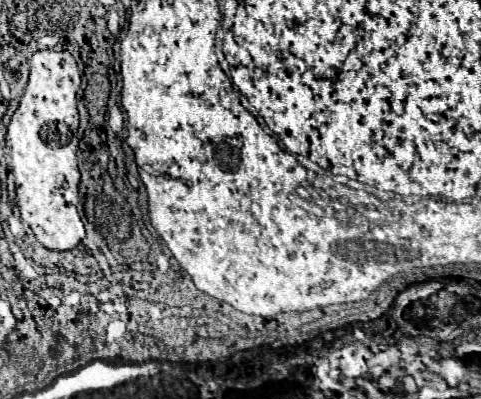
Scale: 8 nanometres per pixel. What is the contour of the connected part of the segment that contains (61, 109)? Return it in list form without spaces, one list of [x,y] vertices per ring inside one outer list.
[[[39,50],[31,56],[31,74],[25,94],[15,110],[7,134],[5,152],[15,176],[17,206],[21,220],[29,224],[39,244],[49,250],[73,250],[85,238],[85,226],[77,212],[79,168],[77,168],[77,90],[81,73],[67,50]]]

